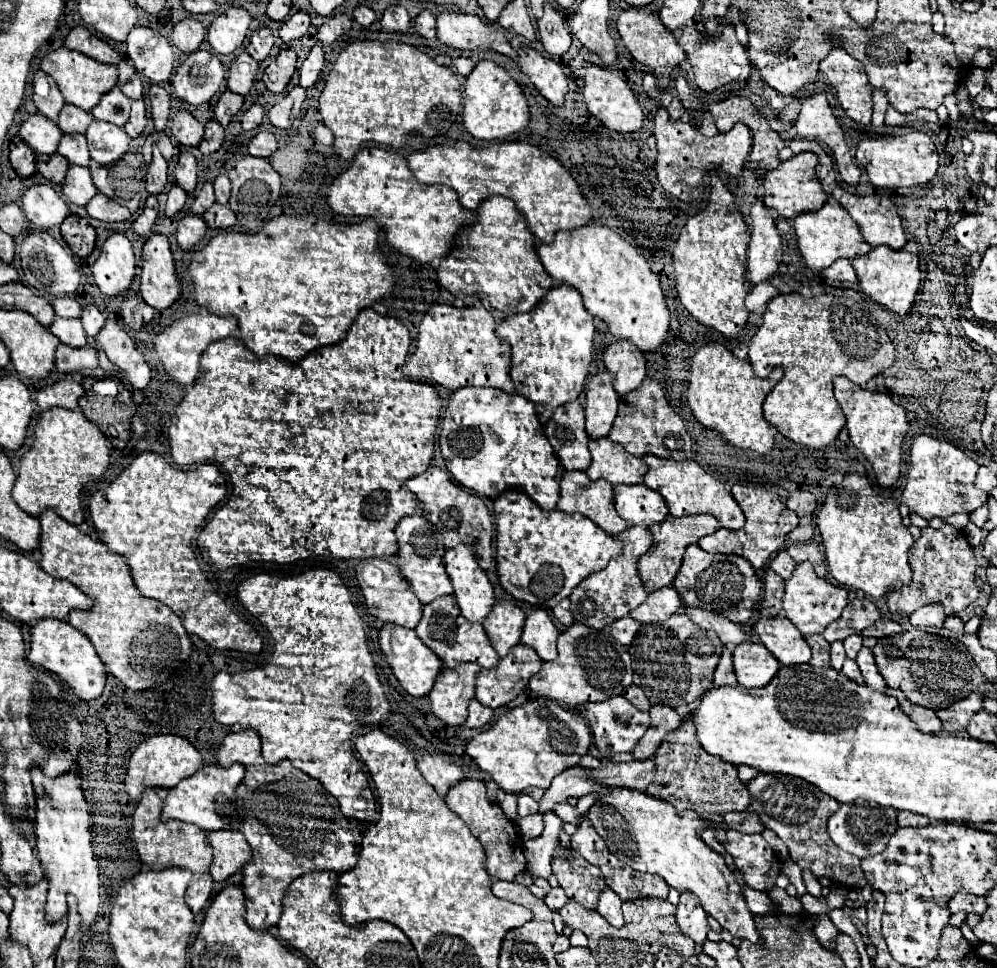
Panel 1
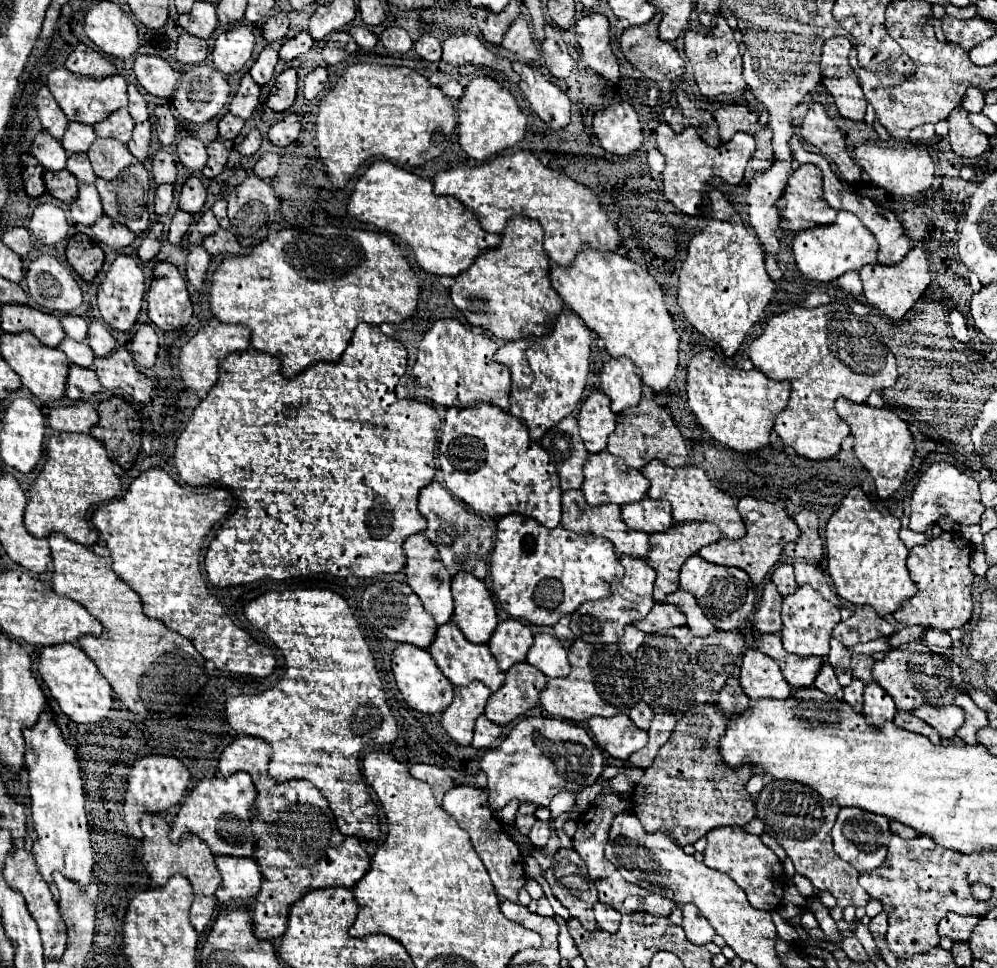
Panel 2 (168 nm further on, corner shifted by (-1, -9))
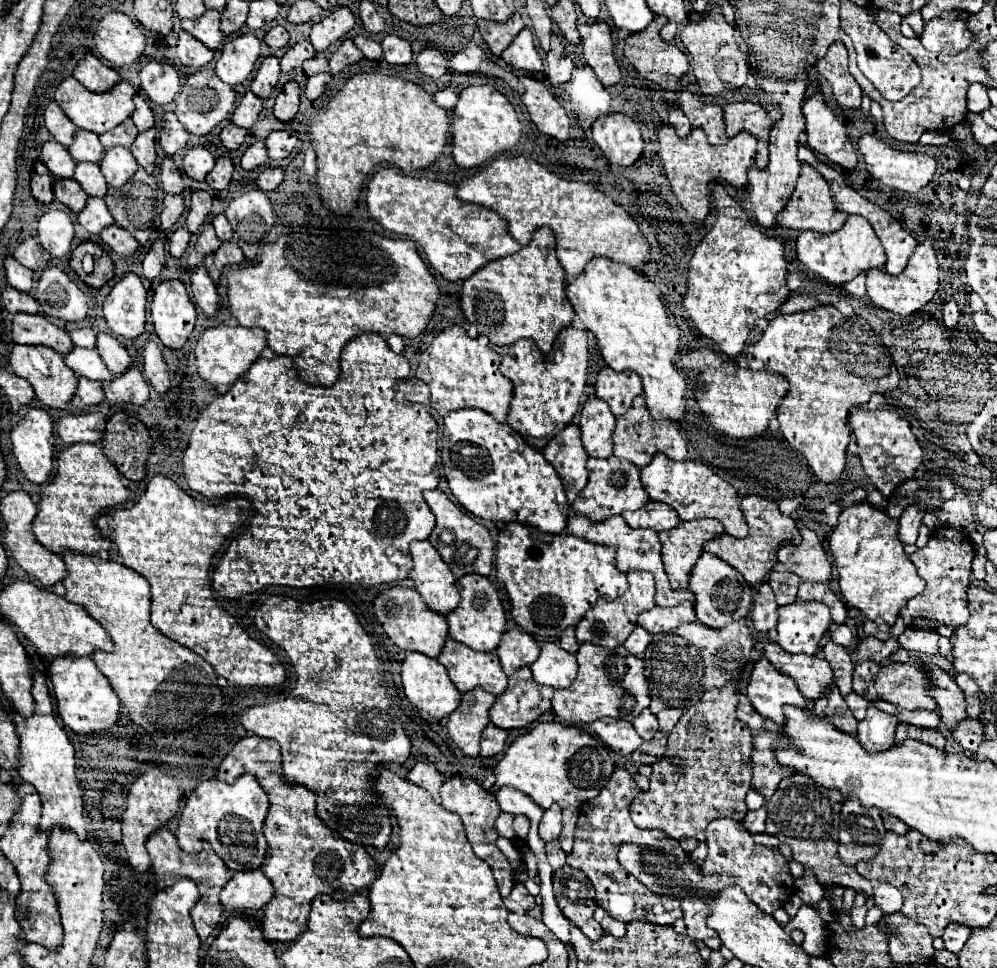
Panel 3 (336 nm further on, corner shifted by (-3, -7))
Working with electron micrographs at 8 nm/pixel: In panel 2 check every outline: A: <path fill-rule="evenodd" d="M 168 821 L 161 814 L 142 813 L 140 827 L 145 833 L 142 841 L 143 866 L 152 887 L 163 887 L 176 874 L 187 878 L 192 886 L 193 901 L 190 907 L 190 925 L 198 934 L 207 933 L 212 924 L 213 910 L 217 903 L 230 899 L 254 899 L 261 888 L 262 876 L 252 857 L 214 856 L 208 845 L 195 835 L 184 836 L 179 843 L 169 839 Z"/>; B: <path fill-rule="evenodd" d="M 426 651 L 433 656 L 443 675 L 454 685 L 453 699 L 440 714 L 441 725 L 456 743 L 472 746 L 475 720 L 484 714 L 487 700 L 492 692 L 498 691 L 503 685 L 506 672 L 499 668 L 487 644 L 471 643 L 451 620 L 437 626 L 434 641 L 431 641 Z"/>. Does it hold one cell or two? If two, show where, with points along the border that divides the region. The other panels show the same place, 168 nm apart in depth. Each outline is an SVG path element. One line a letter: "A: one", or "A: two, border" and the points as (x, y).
A: two, border (215, 856), (214, 864), (221, 878), (214, 893), (218, 901)
B: two, border (454, 686), (464, 685), (475, 679), (480, 680), (491, 692)

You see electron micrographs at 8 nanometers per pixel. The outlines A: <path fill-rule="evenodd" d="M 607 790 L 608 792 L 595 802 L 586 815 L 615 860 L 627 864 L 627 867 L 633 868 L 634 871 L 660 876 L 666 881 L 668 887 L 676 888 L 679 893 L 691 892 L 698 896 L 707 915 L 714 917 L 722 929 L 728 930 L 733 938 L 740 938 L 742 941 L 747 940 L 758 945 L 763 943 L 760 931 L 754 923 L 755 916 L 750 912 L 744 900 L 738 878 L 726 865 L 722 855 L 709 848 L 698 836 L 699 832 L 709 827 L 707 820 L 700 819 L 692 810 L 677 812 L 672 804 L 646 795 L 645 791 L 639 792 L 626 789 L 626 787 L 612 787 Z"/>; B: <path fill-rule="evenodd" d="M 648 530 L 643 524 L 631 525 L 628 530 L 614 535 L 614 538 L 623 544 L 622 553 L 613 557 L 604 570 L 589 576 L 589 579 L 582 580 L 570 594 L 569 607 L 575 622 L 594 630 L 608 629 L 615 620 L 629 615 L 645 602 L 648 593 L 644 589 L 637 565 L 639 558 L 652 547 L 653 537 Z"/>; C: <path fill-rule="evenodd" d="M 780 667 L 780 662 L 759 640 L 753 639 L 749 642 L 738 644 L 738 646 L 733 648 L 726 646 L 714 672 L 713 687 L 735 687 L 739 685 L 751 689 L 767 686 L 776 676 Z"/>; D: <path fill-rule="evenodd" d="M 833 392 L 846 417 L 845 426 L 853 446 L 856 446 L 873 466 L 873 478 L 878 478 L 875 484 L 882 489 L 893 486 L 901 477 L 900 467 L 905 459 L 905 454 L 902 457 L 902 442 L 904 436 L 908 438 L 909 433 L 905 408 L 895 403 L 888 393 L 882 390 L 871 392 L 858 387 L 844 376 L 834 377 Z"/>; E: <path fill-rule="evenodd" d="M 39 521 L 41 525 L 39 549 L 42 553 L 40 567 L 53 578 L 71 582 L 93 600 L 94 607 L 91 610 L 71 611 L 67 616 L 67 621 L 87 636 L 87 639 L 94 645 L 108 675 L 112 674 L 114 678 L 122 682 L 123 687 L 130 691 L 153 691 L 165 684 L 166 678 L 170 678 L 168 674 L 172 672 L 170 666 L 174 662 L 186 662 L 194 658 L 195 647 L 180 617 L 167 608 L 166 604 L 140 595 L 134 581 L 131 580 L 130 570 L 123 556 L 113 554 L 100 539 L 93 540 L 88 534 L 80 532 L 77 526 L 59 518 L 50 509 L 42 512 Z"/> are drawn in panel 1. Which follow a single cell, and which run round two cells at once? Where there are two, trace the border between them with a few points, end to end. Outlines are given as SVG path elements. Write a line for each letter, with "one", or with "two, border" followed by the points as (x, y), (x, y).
A: one
B: one
C: two, border (732, 648), (732, 667), (739, 684)
D: one
E: one

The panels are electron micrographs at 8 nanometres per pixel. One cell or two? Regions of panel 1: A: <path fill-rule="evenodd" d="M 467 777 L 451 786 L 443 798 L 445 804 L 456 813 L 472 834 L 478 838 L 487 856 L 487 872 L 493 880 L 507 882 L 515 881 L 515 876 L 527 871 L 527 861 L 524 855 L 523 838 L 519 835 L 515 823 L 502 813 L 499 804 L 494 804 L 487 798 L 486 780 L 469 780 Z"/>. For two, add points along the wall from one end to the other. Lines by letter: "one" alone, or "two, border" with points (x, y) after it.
A: one

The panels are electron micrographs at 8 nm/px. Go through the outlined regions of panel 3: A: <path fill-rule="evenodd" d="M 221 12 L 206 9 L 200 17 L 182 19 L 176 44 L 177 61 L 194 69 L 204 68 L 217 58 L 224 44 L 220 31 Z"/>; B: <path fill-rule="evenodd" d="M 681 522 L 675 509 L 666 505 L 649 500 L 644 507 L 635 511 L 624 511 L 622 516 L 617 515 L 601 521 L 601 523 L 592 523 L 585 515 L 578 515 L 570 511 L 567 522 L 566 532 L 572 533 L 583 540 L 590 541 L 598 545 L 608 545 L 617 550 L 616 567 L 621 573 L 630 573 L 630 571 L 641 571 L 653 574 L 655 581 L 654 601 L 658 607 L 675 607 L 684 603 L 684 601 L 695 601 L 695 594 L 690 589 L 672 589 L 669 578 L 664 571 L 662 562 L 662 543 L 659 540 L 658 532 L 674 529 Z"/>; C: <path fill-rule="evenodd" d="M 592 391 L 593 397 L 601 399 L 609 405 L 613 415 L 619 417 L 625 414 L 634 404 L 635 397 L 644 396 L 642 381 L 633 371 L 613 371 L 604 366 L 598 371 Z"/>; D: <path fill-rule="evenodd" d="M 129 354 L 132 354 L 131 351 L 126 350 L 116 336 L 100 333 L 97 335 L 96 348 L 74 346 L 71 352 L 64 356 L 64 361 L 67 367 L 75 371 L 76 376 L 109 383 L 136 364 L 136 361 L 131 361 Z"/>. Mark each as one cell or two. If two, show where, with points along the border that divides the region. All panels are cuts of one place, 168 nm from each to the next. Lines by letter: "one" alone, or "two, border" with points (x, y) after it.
A: two, border (182, 30), (186, 30), (216, 53)
B: two, border (622, 515), (622, 518), (633, 528), (652, 528), (657, 532)
C: one
D: two, border (96, 348), (104, 365), (113, 377)

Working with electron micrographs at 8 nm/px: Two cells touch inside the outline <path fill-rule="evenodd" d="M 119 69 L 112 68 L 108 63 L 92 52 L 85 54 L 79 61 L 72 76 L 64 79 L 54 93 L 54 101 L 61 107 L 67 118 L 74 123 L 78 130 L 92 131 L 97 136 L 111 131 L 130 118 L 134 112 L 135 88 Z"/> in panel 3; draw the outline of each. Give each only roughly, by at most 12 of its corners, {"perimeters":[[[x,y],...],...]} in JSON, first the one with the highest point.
{"perimeters":[[[92,52],[72,77],[85,89],[105,93],[124,77]],[[125,78],[94,93],[64,79],[54,101],[78,130],[99,136],[134,112]]]}

